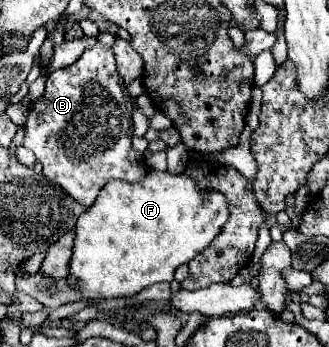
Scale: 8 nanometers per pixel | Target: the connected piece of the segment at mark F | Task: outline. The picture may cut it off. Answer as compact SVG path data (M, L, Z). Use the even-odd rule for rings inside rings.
M150 170L144 180L134 184L112 180L100 190L96 202L76 222L68 278L74 284L80 284L86 300L134 296L150 284L172 282L174 270L188 264L200 250L204 250L216 238L216 234L220 234L224 222L228 222L228 202L224 194L196 186L196 180L186 172L170 174L168 170Z

